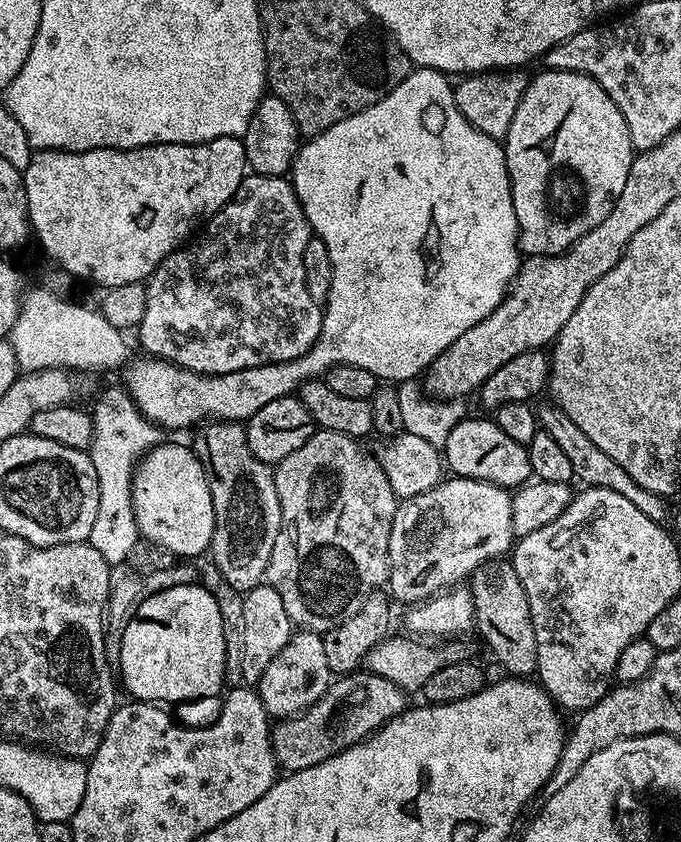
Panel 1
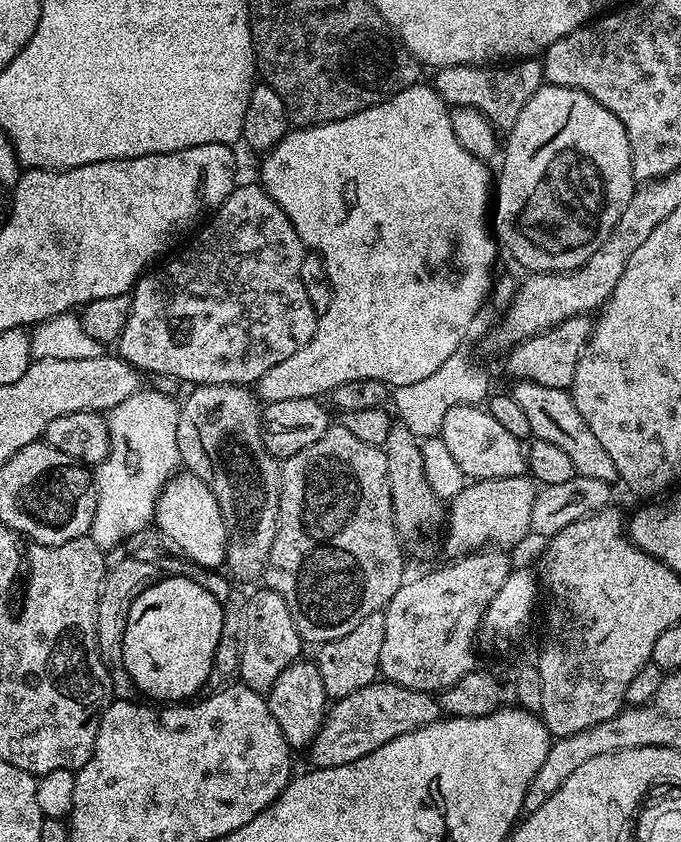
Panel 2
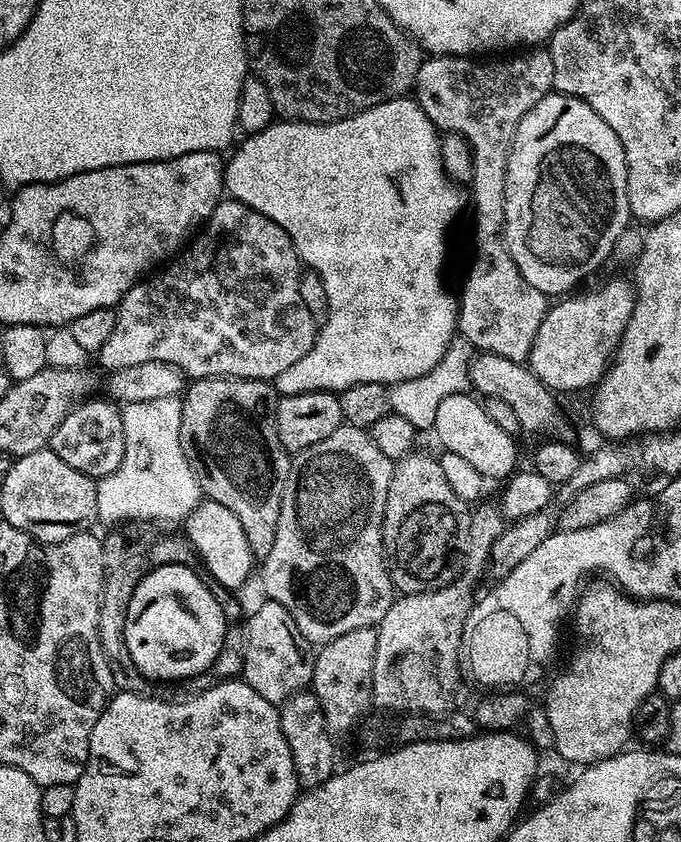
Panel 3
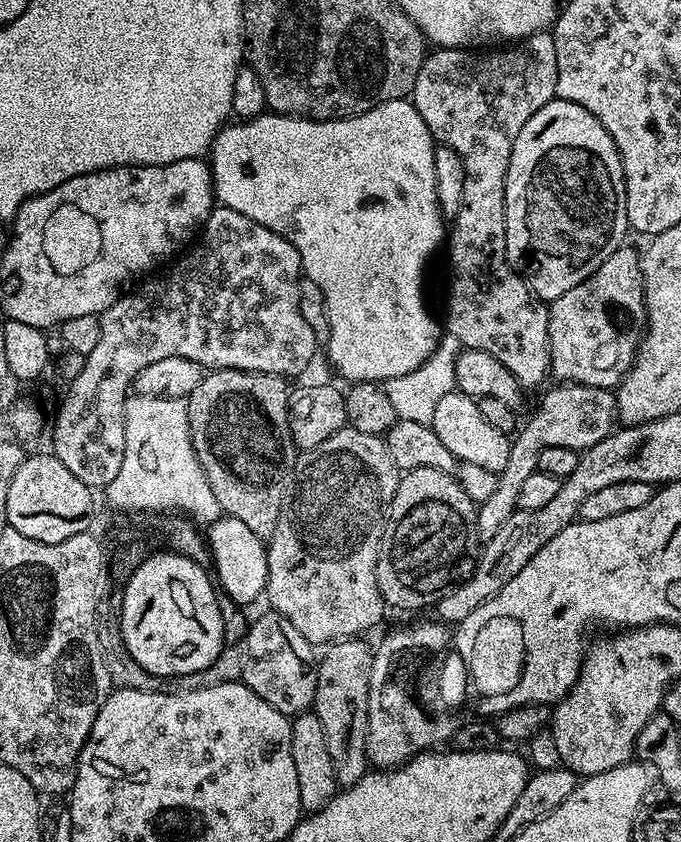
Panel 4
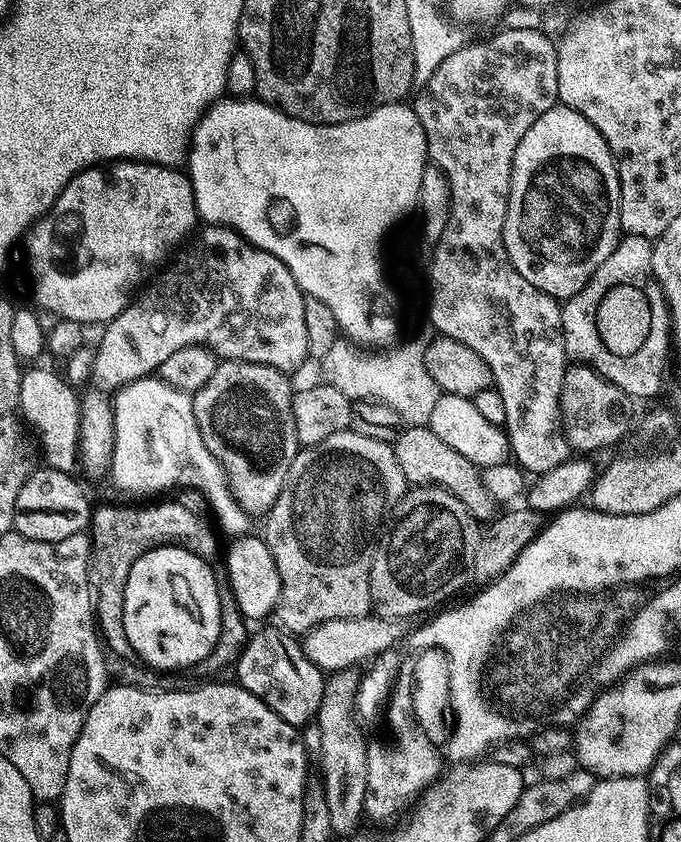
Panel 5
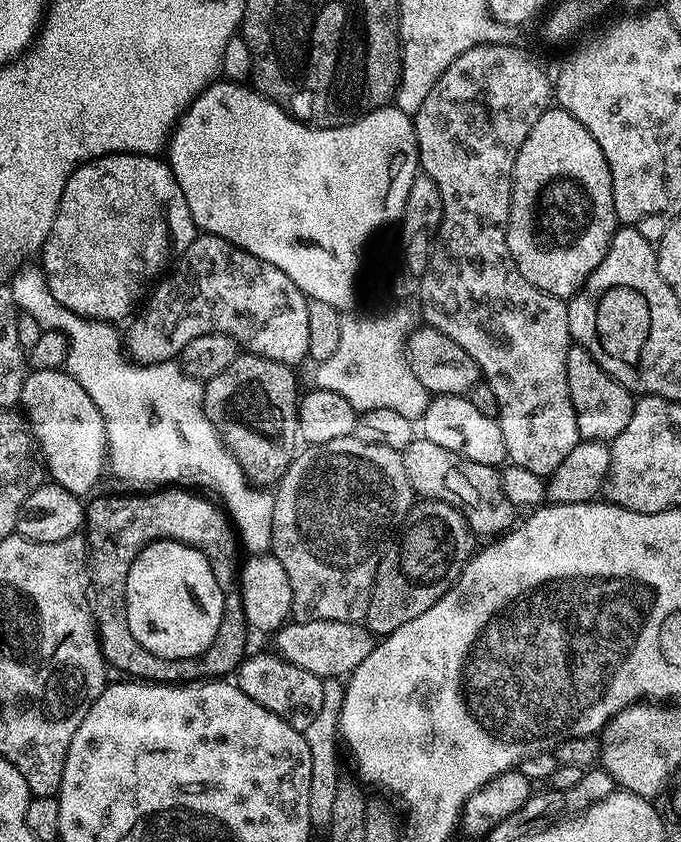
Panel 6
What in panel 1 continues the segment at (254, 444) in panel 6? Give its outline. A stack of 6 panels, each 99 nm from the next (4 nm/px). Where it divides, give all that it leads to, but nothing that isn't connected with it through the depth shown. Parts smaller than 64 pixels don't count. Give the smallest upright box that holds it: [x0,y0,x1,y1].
[195,420,280,593]

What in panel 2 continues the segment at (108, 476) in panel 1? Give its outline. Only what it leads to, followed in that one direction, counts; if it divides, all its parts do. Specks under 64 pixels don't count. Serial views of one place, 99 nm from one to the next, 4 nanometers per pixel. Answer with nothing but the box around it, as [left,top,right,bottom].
[90,388,181,550]

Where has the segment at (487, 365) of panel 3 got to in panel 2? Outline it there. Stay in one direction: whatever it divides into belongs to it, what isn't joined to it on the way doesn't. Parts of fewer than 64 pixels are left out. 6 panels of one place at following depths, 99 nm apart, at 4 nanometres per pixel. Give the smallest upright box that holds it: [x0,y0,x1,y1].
[510,380,617,484]

